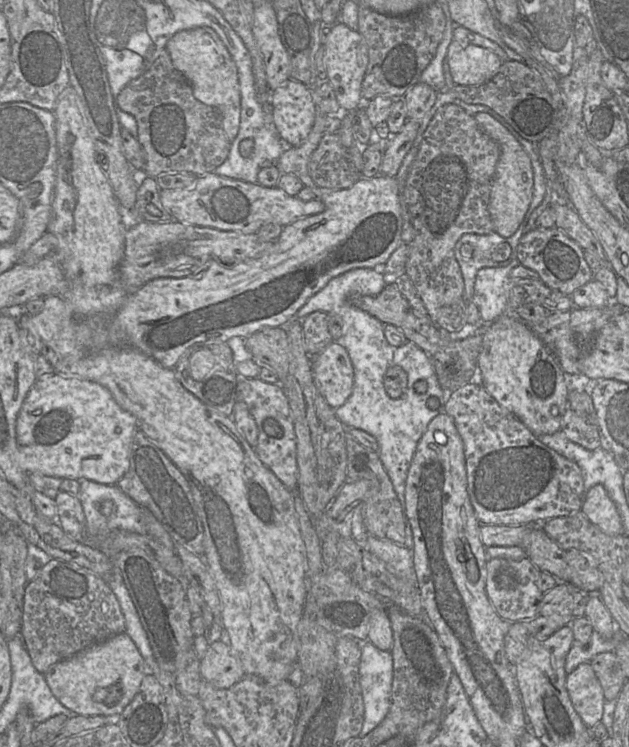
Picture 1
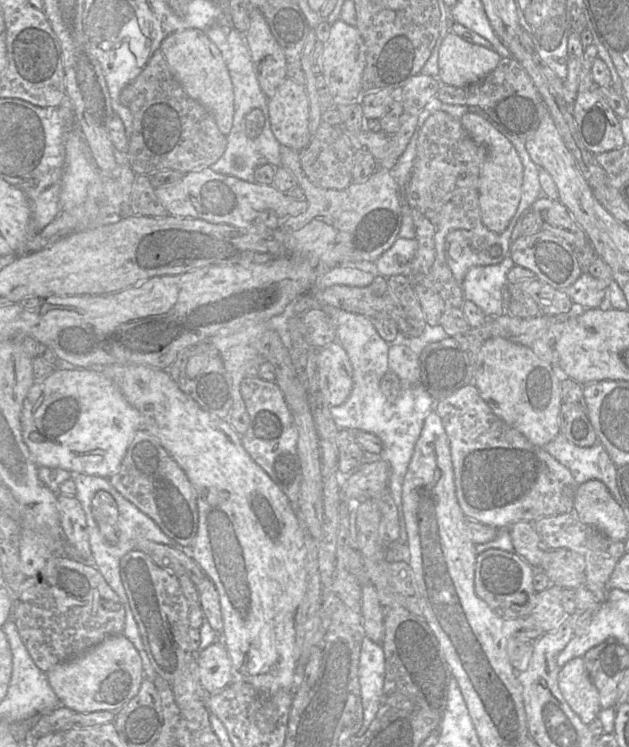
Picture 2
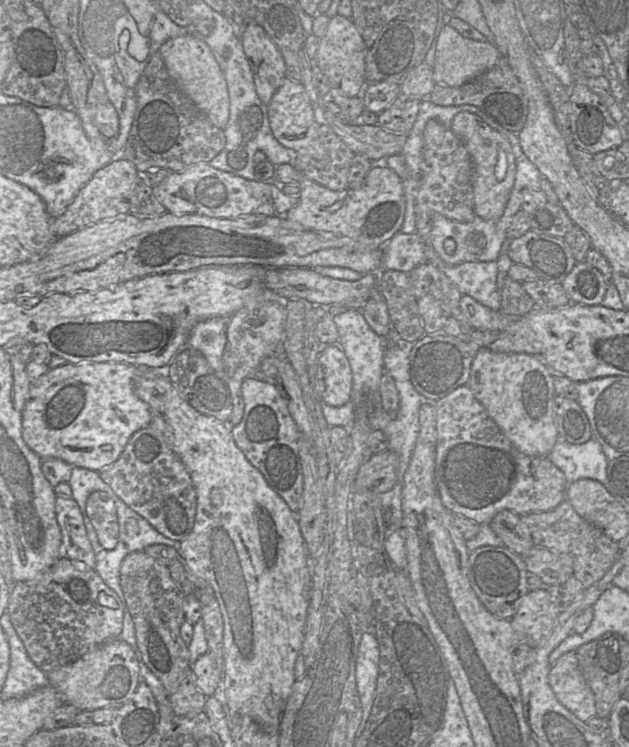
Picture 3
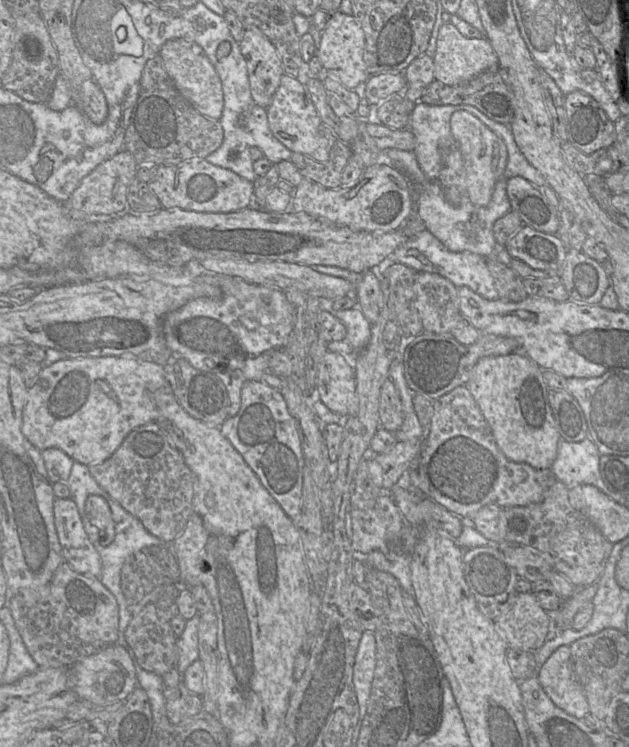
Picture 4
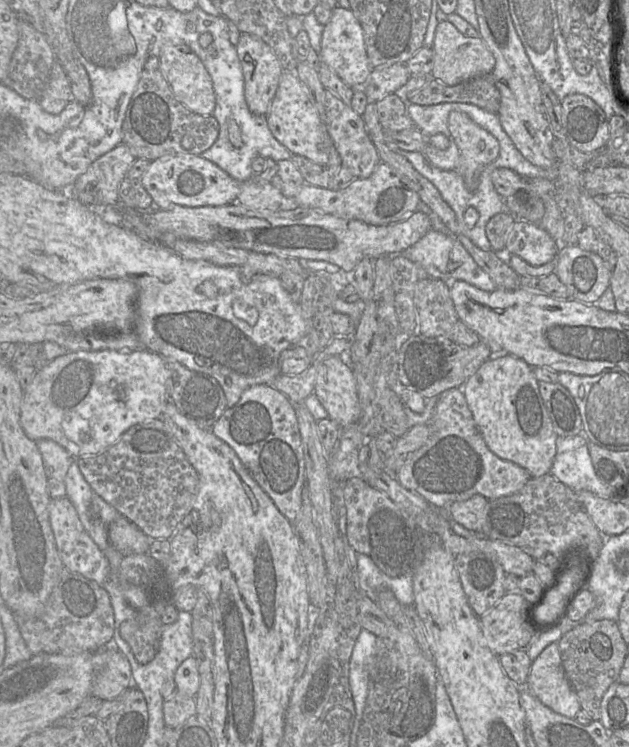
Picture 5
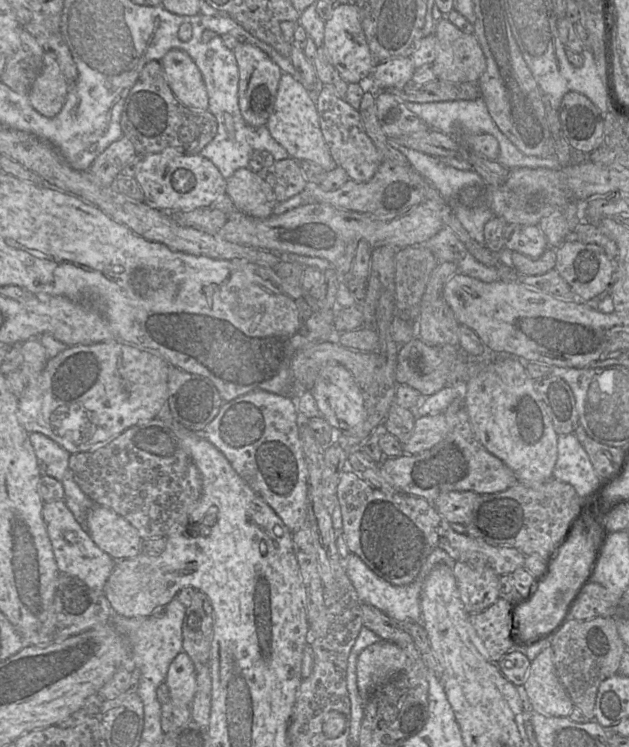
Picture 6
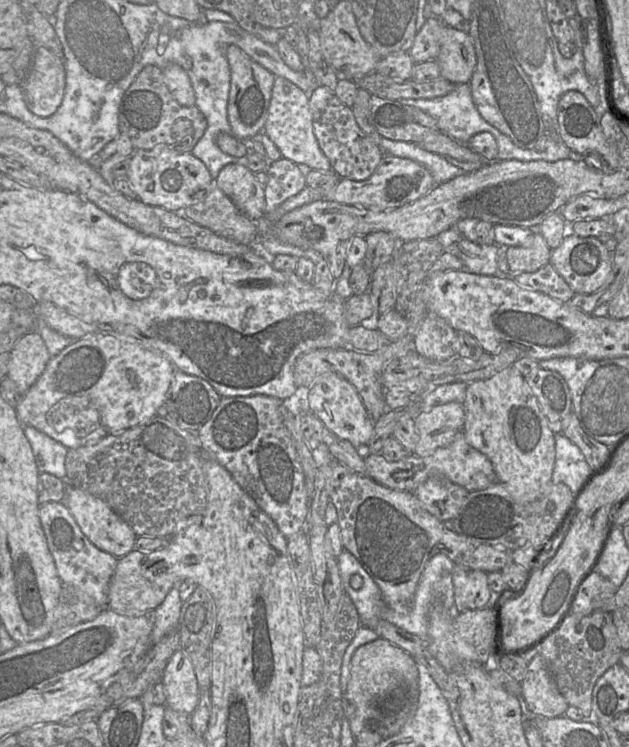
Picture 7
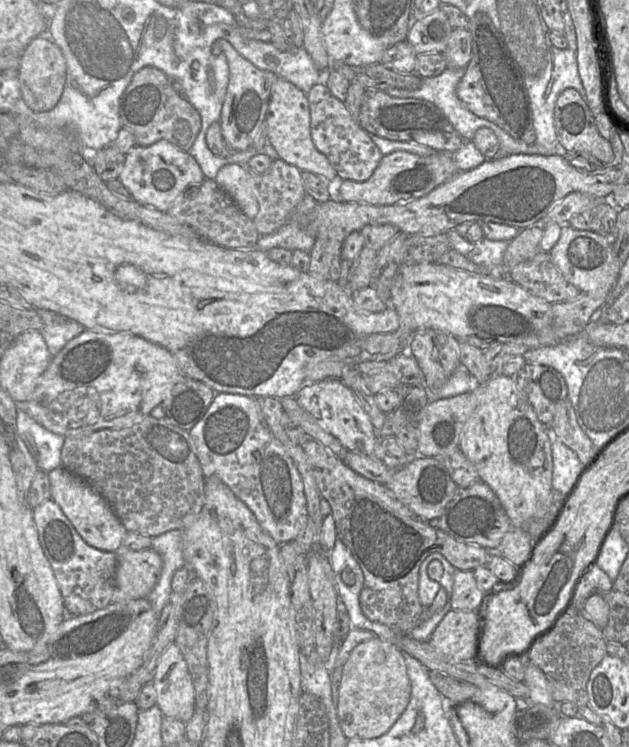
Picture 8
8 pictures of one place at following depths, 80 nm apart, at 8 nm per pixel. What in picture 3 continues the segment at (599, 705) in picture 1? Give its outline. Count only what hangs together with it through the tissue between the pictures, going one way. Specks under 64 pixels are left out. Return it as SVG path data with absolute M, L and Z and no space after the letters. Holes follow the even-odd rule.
M575 652L563 654L551 666L548 680L558 701L578 719L586 723L596 716L594 694L579 668Z

